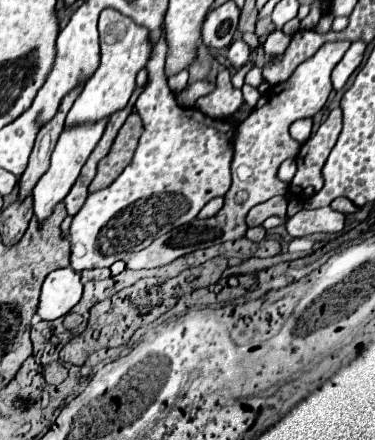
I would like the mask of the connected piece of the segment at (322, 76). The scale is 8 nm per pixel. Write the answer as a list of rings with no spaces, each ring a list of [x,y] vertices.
[[[340,40],[340,42],[328,42],[322,44],[320,50],[304,60],[294,74],[282,82],[276,84],[272,88],[268,88],[258,104],[252,108],[250,116],[238,124],[236,132],[234,132],[234,156],[232,156],[232,186],[224,196],[224,206],[222,210],[212,216],[212,218],[196,218],[186,226],[174,228],[168,234],[158,236],[156,240],[152,240],[152,244],[136,254],[132,254],[126,260],[126,268],[128,270],[140,270],[140,268],[156,268],[156,266],[166,266],[172,260],[190,254],[194,250],[200,248],[208,248],[210,244],[220,244],[226,240],[236,240],[242,238],[246,234],[246,214],[252,206],[262,204],[266,200],[270,200],[272,196],[286,196],[288,192],[288,184],[278,180],[278,168],[286,158],[292,158],[298,154],[300,144],[288,134],[288,128],[294,120],[300,118],[312,118],[328,100],[330,92],[332,92],[332,82],[330,82],[330,74],[334,70],[334,66],[342,60],[344,52],[350,48],[350,42]]]

